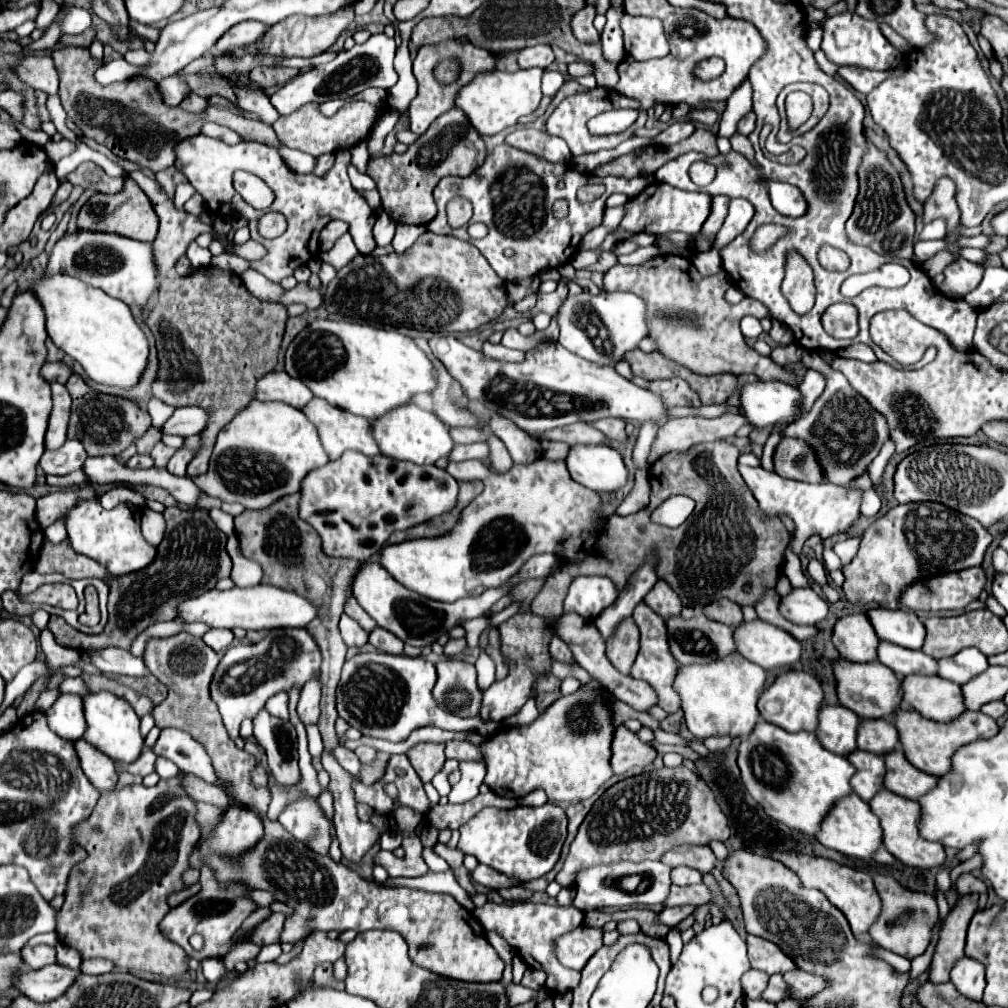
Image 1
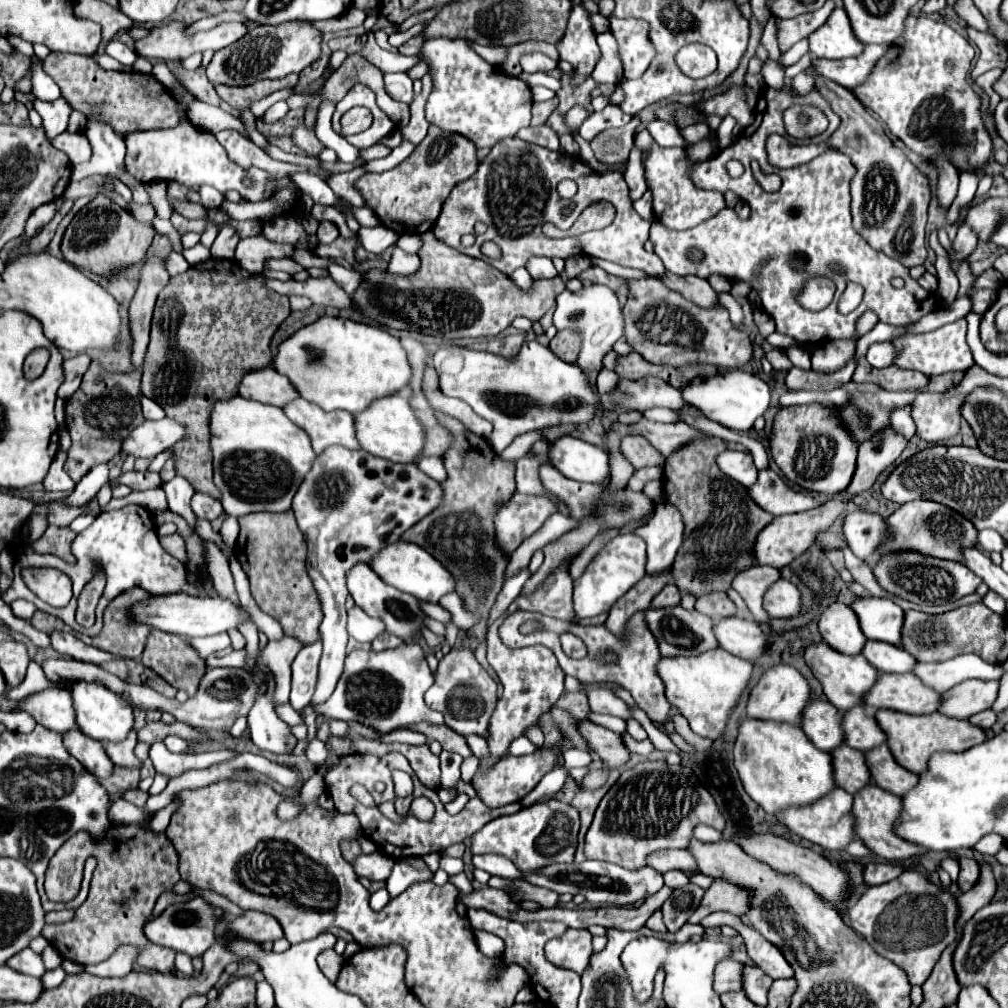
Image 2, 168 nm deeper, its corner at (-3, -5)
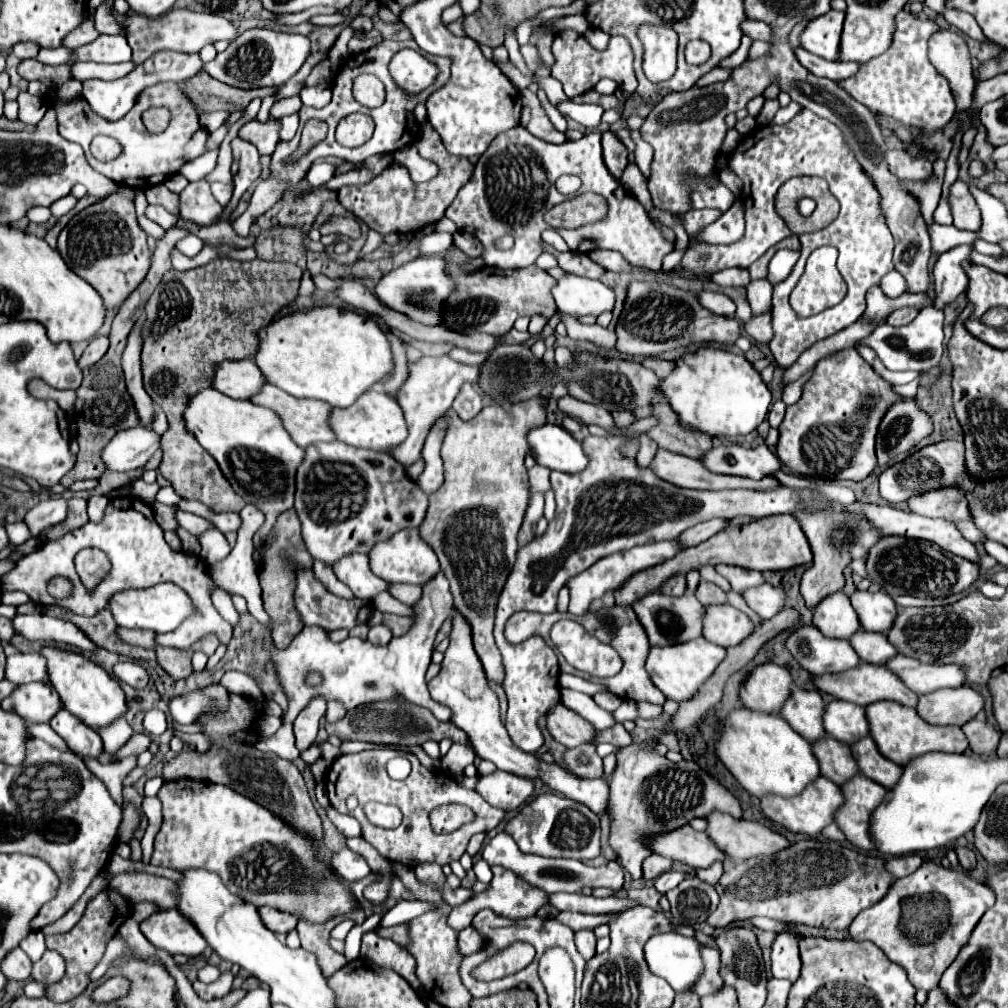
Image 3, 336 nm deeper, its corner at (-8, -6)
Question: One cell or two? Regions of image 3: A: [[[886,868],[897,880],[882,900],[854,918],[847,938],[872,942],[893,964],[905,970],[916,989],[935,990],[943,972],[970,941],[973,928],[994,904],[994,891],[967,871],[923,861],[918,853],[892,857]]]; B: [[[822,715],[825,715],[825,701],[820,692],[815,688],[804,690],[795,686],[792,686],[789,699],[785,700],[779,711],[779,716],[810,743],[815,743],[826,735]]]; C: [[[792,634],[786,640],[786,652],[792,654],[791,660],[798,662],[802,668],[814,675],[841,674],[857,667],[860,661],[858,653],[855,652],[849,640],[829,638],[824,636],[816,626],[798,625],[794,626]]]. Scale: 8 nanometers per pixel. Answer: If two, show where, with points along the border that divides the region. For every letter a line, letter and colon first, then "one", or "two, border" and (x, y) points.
A: two, border (923, 861), (911, 873), (897, 879)
B: one
C: one

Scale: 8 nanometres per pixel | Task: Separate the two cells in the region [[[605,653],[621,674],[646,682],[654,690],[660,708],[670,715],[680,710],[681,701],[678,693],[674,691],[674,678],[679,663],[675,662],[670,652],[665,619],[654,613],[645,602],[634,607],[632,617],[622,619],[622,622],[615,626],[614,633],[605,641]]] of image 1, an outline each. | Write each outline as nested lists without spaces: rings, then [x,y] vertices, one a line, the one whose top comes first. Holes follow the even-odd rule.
[[[640,602],[634,607],[632,619],[639,628],[639,650],[635,662],[630,667],[629,676],[643,680],[654,690],[657,697],[657,705],[670,715],[678,712],[681,708],[678,693],[674,691],[674,678],[677,674],[679,663],[675,662],[670,652],[664,617],[654,613],[645,602]]]
[[[632,617],[622,619],[605,641],[605,653],[621,674],[629,675],[639,650],[640,632]]]

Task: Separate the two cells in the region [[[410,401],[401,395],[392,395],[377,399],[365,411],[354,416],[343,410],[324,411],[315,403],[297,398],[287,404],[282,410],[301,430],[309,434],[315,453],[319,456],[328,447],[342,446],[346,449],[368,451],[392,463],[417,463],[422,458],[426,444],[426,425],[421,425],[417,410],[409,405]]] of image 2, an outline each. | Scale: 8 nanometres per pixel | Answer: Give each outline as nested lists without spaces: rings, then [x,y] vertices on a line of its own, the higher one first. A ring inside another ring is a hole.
[[[392,395],[377,399],[365,411],[358,412],[354,416],[355,429],[362,450],[392,463],[417,463],[425,450],[427,432],[426,425],[417,419],[419,413],[409,403],[401,395]]]
[[[297,398],[282,410],[301,430],[309,434],[315,453],[319,456],[328,447],[342,446],[362,450],[358,443],[354,415],[347,411],[324,411],[315,403]]]

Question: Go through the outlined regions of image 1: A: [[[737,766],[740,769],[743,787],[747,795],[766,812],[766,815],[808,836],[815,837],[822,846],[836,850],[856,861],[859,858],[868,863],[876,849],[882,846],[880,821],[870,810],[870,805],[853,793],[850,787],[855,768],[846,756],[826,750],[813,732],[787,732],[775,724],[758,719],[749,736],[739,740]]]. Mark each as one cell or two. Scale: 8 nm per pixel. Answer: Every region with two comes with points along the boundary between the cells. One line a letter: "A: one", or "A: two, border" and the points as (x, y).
A: two, border (853, 793), (840, 797), (829, 808), (818, 824), (815, 837)

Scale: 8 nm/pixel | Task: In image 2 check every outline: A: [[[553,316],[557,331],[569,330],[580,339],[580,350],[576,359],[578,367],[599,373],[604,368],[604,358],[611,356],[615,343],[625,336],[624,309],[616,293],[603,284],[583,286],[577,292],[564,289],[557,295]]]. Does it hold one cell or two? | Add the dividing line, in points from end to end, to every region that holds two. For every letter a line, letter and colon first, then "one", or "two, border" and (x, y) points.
A: one

